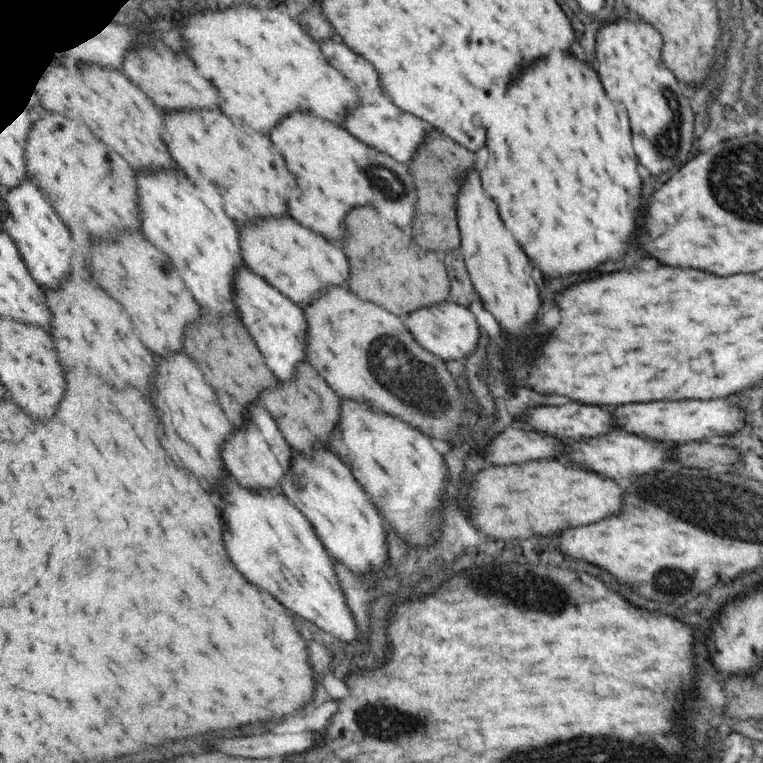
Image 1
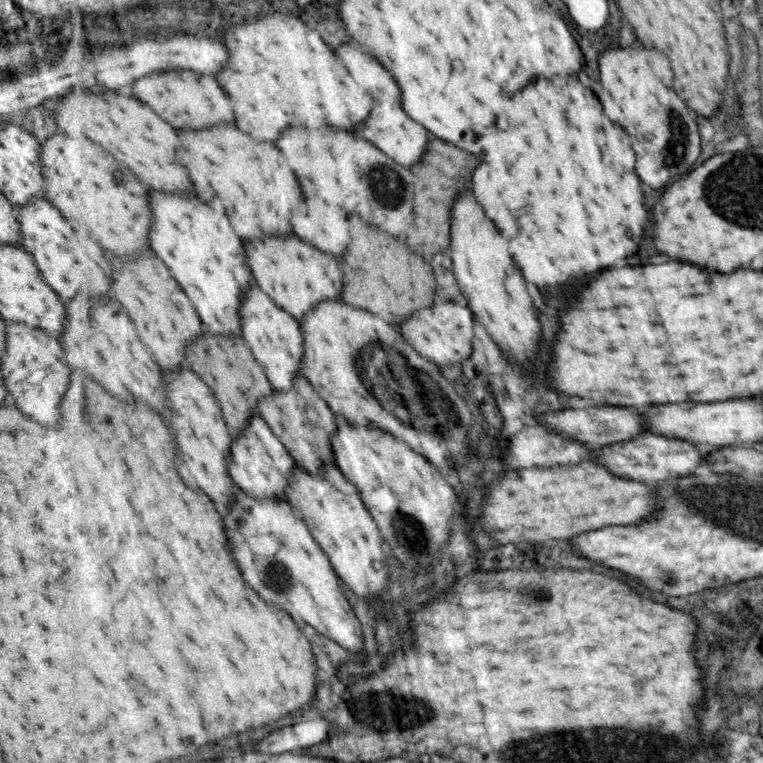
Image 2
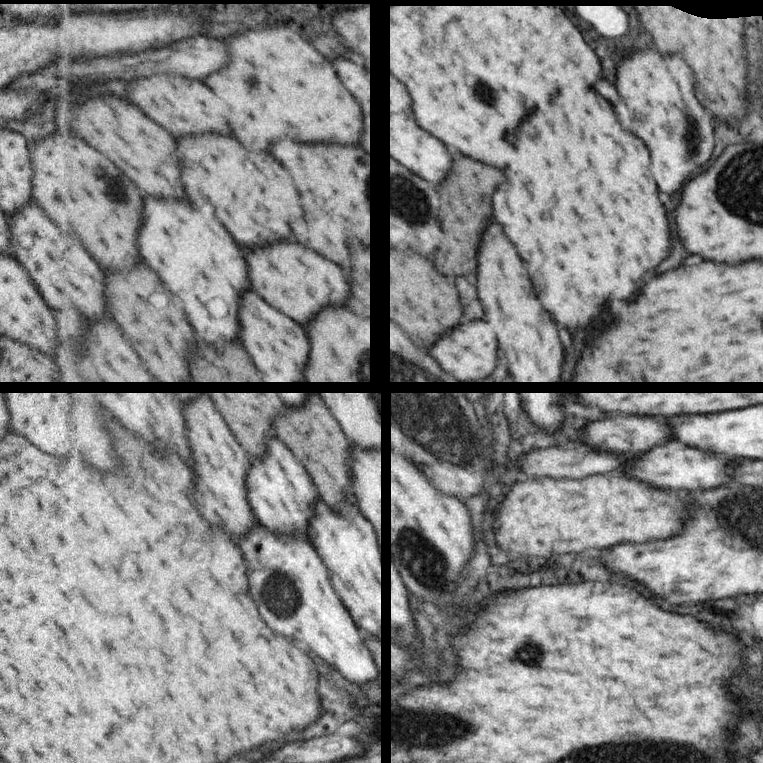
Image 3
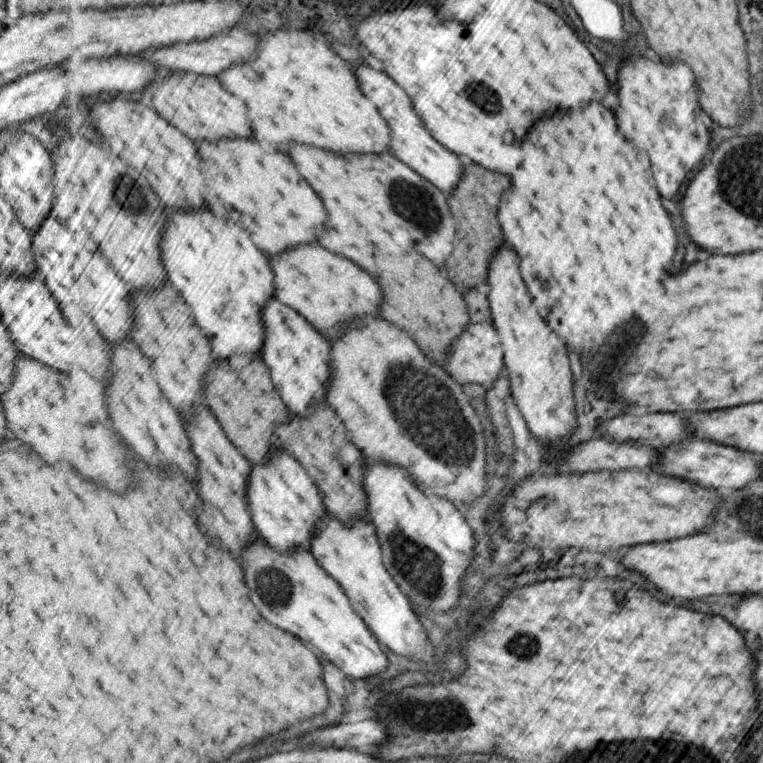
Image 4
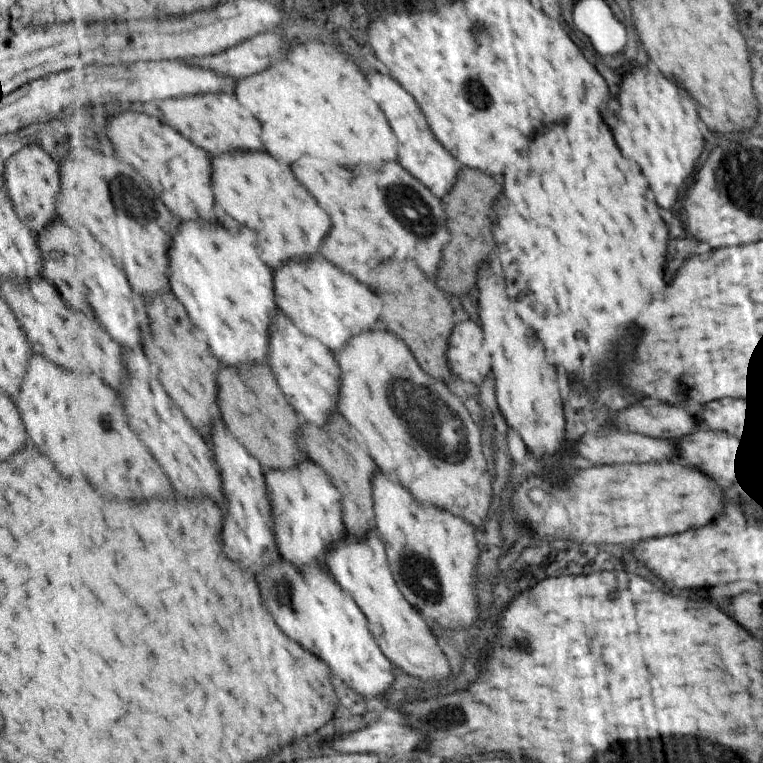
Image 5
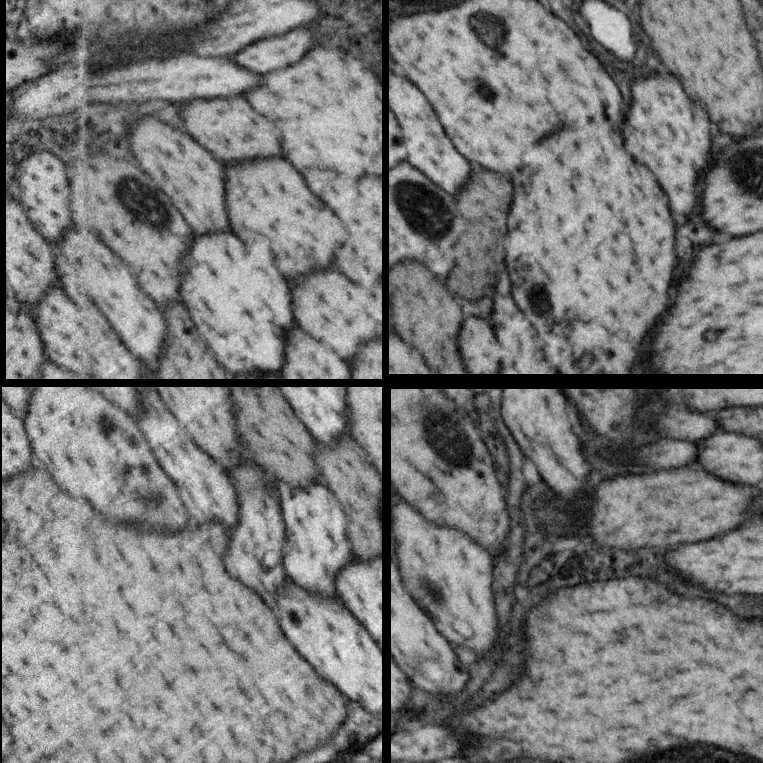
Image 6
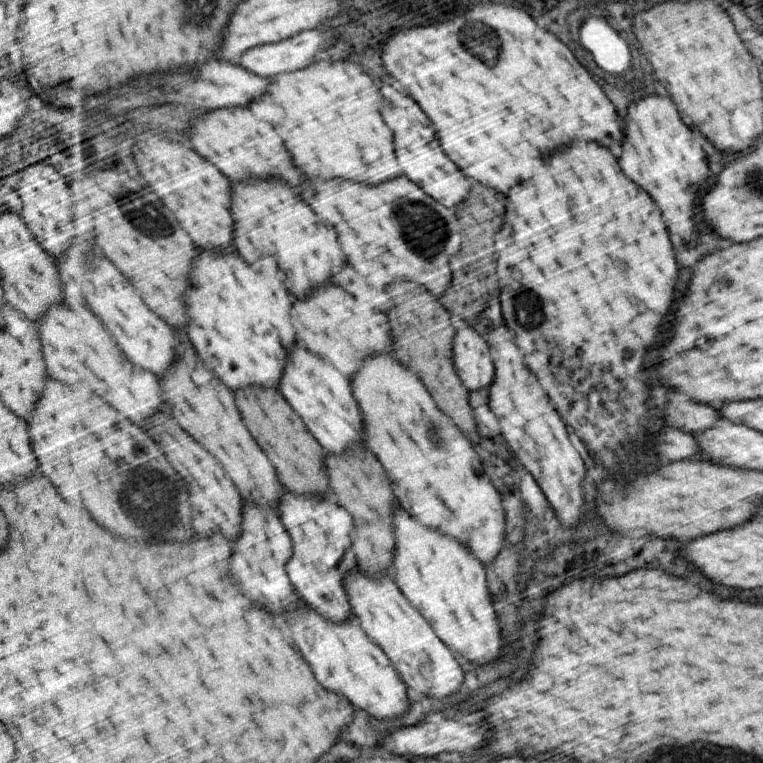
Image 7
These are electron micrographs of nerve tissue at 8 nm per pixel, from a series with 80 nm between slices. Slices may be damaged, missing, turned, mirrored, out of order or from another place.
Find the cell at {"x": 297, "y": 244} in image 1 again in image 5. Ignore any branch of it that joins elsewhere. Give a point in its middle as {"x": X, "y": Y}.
{"x": 325, "y": 302}

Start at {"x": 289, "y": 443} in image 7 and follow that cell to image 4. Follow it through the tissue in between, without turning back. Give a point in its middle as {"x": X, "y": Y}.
{"x": 231, "y": 385}

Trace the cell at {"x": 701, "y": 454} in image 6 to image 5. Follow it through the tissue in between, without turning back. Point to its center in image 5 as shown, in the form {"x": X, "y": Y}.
{"x": 721, "y": 455}

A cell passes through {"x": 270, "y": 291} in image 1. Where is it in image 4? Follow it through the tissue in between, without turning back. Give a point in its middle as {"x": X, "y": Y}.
{"x": 300, "y": 356}

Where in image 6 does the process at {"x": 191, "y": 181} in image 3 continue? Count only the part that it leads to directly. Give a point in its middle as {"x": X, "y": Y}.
{"x": 270, "y": 199}

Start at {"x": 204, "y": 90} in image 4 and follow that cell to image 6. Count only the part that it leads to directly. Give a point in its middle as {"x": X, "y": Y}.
{"x": 232, "y": 128}

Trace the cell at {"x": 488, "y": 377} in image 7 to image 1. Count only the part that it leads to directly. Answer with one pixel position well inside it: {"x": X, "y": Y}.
{"x": 450, "y": 331}

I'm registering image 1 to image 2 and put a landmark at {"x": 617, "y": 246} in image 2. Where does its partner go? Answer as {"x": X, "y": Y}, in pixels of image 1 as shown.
{"x": 622, "y": 248}

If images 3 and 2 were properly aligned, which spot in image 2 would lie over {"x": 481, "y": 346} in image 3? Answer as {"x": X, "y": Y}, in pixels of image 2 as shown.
{"x": 461, "y": 331}

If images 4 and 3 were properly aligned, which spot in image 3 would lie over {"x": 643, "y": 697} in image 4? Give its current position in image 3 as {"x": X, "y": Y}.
{"x": 652, "y": 702}

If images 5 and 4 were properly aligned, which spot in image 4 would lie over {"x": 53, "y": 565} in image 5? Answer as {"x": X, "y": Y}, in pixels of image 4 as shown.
{"x": 43, "y": 571}

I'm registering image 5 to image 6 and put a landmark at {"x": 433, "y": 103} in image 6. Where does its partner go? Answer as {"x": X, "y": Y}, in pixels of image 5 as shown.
{"x": 426, "y": 111}

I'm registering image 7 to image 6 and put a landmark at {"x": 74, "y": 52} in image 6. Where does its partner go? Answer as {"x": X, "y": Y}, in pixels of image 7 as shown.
{"x": 68, "y": 55}

